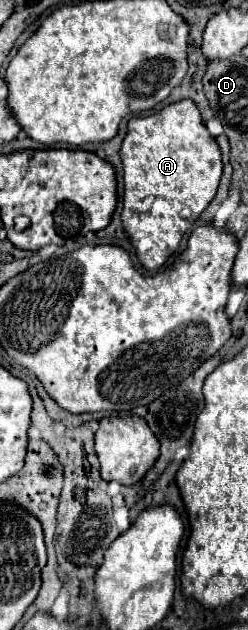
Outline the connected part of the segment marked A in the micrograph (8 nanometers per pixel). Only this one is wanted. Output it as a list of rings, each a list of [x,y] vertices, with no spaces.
[[[182,99],[162,107],[148,117],[128,121],[128,133],[120,149],[124,163],[124,209],[122,223],[136,247],[142,265],[148,271],[160,269],[172,257],[182,241],[182,235],[194,225],[200,213],[214,199],[222,177],[222,151],[216,139],[208,133],[202,115],[192,99]]]

